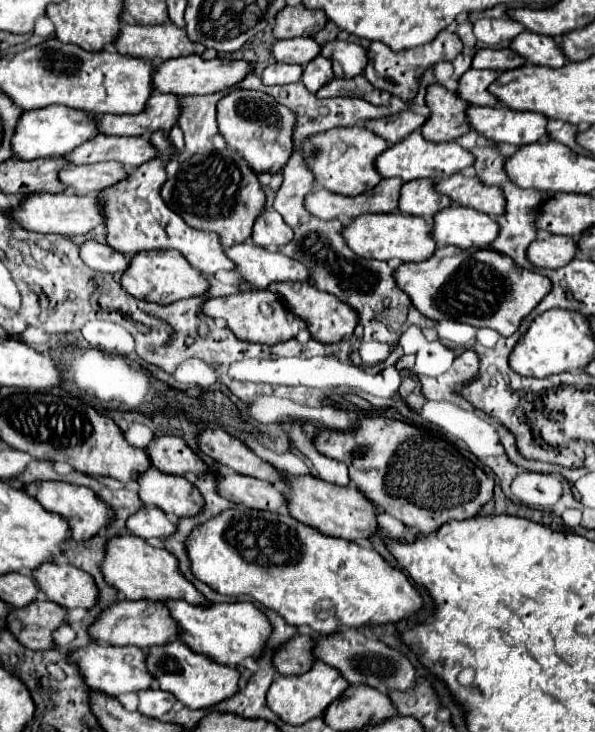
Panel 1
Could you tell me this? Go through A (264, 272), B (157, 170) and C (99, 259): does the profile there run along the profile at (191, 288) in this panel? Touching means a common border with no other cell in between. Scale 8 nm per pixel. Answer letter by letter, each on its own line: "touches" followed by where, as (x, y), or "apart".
A: apart
B: touches (179, 253)
C: touches (124, 269)

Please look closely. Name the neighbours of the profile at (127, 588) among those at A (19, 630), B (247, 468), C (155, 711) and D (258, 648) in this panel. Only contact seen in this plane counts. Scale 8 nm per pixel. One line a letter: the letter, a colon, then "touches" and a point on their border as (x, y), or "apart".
A: apart
B: apart
C: apart
D: touches (188, 603)

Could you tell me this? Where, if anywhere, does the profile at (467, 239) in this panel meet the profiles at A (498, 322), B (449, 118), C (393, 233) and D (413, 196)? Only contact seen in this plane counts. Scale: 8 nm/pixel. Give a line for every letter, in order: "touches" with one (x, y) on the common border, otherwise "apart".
A: touches (462, 247)
B: apart
C: touches (430, 234)
D: touches (441, 209)

